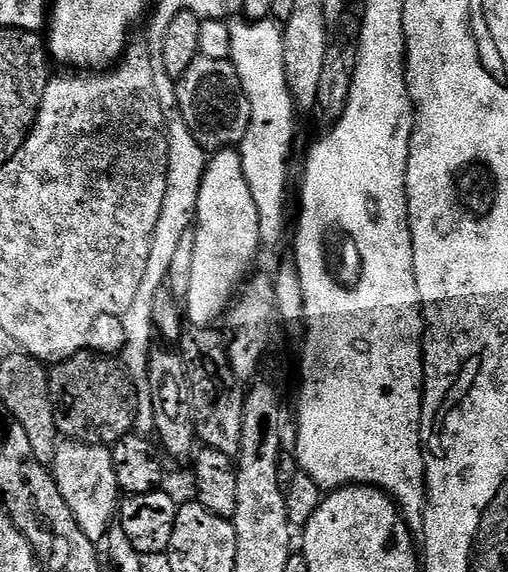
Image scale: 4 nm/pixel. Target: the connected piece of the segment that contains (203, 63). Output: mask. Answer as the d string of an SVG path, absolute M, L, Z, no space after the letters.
M196 56L177 85L181 116L207 151L238 146L251 122L251 95L234 60Z

